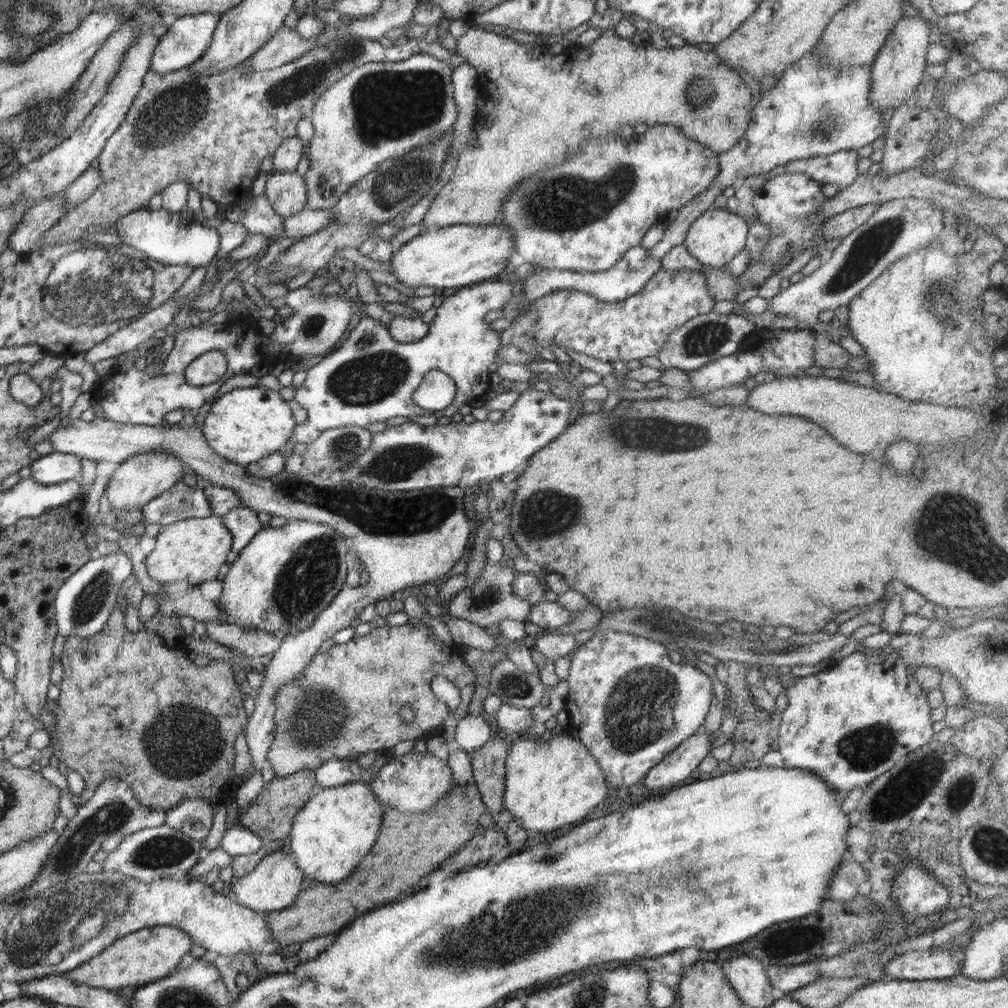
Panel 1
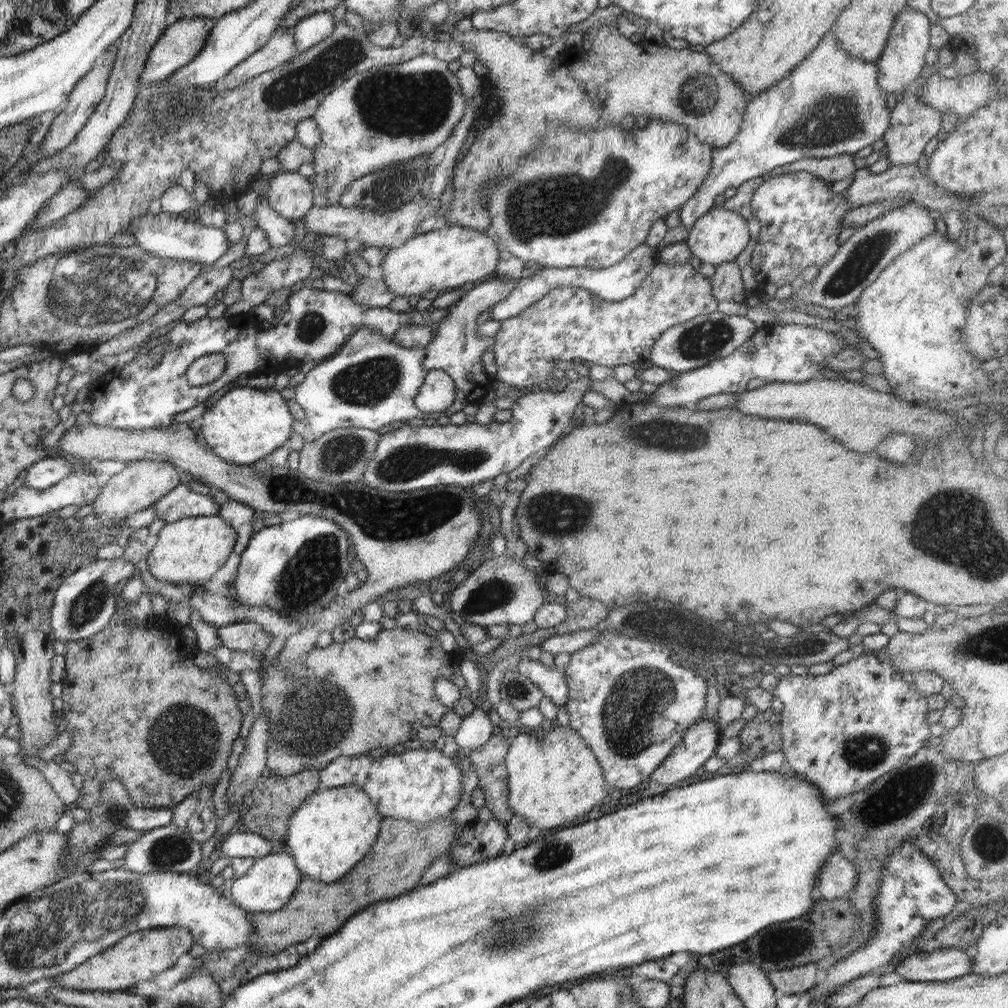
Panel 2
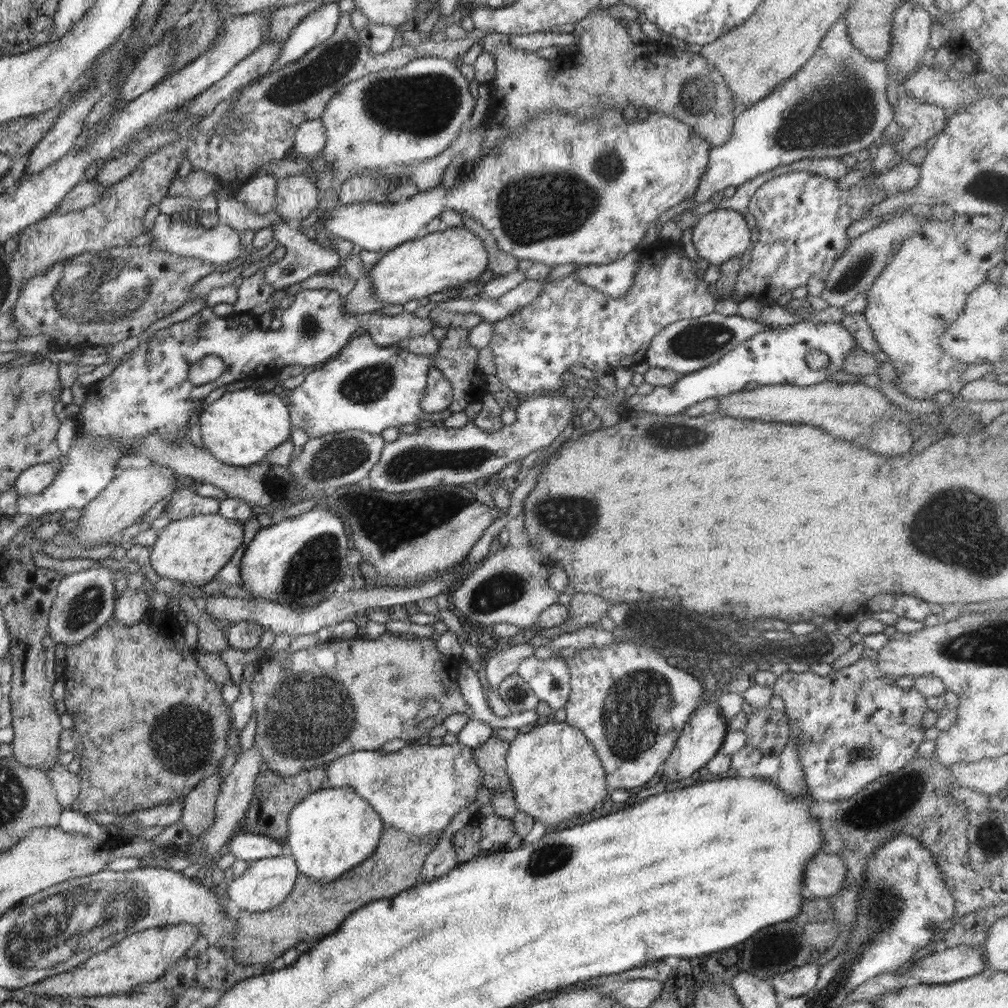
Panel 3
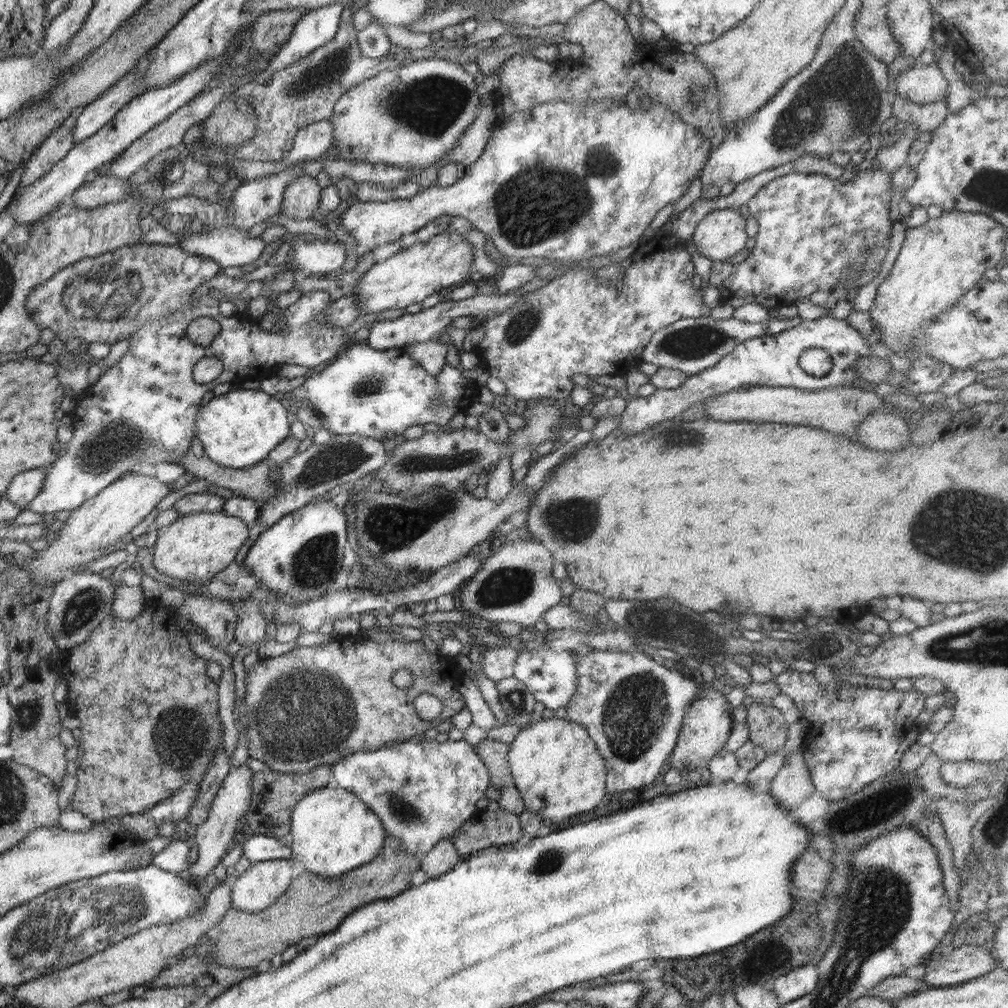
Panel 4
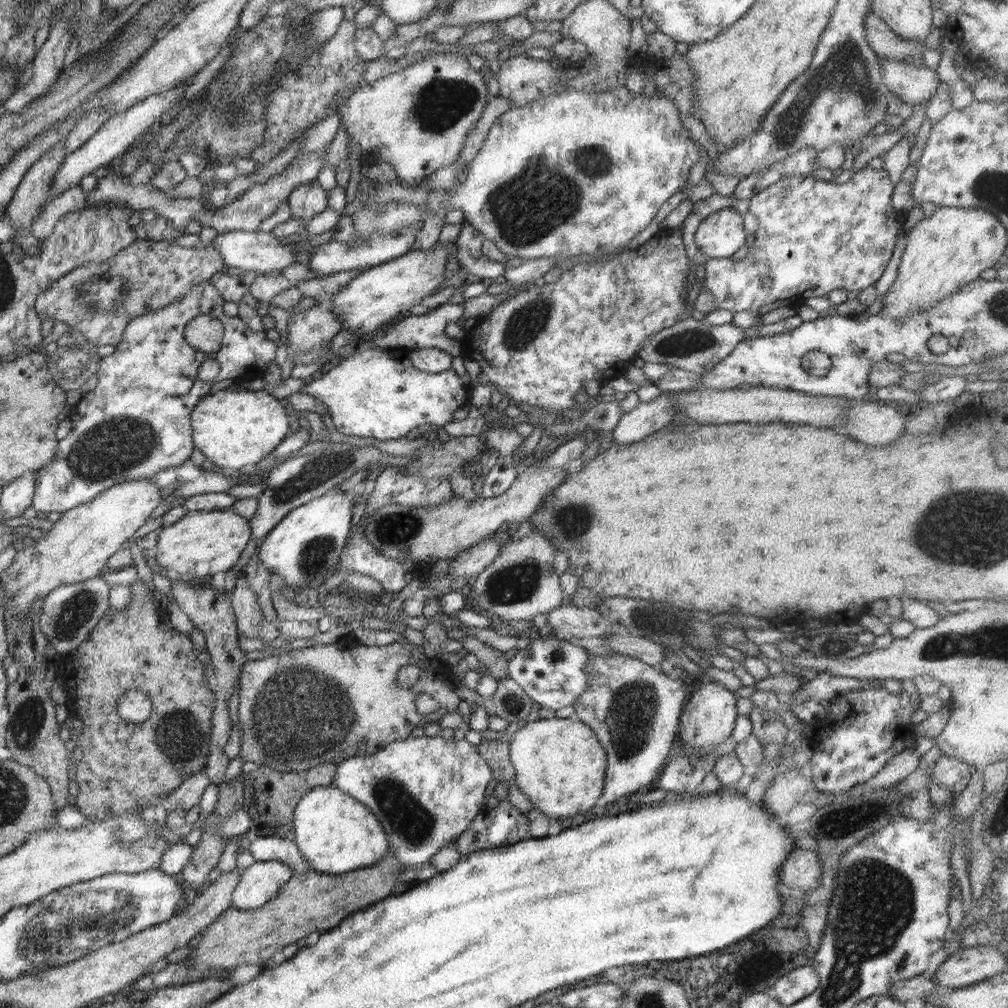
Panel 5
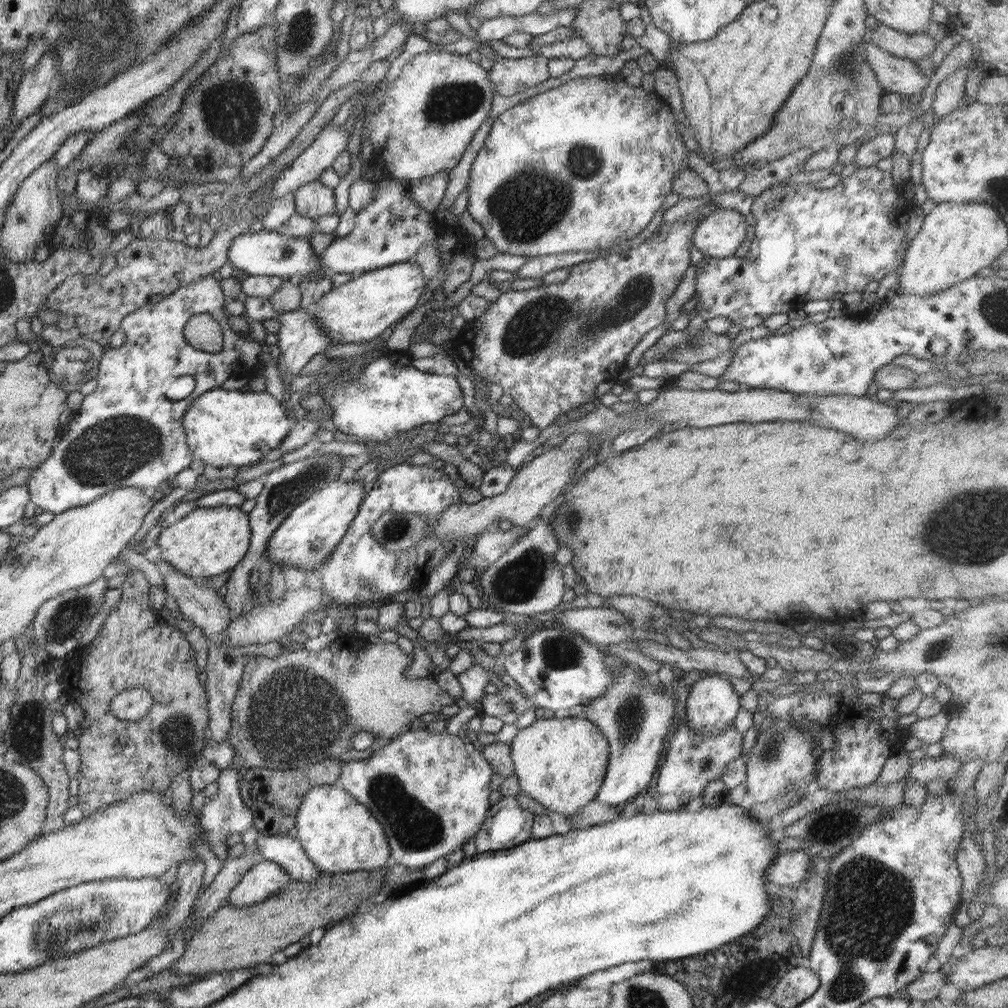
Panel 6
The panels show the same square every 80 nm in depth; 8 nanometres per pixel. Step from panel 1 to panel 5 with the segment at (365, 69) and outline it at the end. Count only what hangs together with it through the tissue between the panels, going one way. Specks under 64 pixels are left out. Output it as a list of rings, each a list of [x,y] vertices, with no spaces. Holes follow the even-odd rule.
[[[457,54],[450,55],[433,55],[427,57],[421,57],[418,60],[408,60],[405,68],[389,74],[388,76],[383,76],[378,80],[375,80],[373,84],[365,84],[358,87],[356,91],[352,93],[338,108],[338,115],[342,115],[342,126],[341,128],[346,130],[348,133],[348,147],[358,144],[362,154],[372,154],[378,161],[383,161],[390,164],[396,171],[399,180],[407,185],[414,185],[419,182],[422,178],[426,179],[432,172],[438,170],[439,168],[444,168],[454,164],[456,161],[460,161],[460,152],[464,148],[464,142],[470,134],[470,130],[476,126],[476,122],[480,120],[482,112],[484,112],[484,107],[486,103],[487,95],[487,85],[484,81],[484,77],[480,70],[474,70],[467,61],[466,57],[458,56]]]

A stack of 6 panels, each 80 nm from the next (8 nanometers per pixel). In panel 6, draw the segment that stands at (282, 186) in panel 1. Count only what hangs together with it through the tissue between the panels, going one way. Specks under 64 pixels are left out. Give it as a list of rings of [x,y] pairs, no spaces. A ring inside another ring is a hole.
[[[319,180],[310,182],[294,192],[295,212],[312,219],[335,212],[334,189]]]

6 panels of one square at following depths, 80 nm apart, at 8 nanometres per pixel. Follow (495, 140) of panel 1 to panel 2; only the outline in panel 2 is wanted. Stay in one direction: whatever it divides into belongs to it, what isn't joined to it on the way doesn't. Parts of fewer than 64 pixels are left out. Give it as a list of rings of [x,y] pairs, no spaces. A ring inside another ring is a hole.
[[[598,24],[586,31],[589,32],[588,37],[583,39],[580,46],[570,48],[570,52],[562,51],[554,58],[545,56],[541,50],[533,50],[519,38],[505,32],[474,28],[462,32],[453,28],[453,40],[461,44],[466,52],[473,52],[477,62],[487,68],[487,73],[481,78],[484,103],[480,108],[480,118],[475,121],[474,143],[453,170],[454,194],[450,206],[445,210],[448,225],[479,231],[490,230],[490,215],[478,191],[486,181],[496,183],[512,174],[520,166],[520,158],[534,152],[540,144],[540,138],[548,130],[560,127],[560,124],[570,124],[580,132],[588,132],[618,124],[626,116],[646,116],[648,120],[668,120],[688,126],[690,133],[713,149],[728,147],[736,139],[750,96],[706,51],[697,52],[689,47],[676,50],[647,41],[634,43],[619,32],[616,24]]]

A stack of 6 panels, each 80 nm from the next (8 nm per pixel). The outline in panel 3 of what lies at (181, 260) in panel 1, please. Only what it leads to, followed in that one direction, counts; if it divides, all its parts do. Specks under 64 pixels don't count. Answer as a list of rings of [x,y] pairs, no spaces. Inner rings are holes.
[[[159,213],[156,217],[155,223],[150,226],[149,230],[146,230],[145,228],[145,232],[152,234],[153,241],[151,244],[164,252],[173,253],[174,255],[180,257],[202,260],[206,263],[211,263],[219,267],[222,267],[223,265],[226,265],[238,258],[244,258],[244,256],[251,254],[252,250],[254,251],[254,248],[251,245],[240,247],[240,235],[242,232],[226,224],[218,224],[211,228],[205,228],[200,224],[190,224],[186,221],[185,216],[177,214],[169,216],[167,214]]]

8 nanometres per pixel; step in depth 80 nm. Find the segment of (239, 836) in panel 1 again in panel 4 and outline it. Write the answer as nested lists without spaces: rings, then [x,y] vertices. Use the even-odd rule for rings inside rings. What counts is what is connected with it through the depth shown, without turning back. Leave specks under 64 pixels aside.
[[[245,832],[242,840],[243,855],[251,863],[259,863],[265,860],[290,859],[293,860],[293,852],[279,839],[266,834],[250,834]]]

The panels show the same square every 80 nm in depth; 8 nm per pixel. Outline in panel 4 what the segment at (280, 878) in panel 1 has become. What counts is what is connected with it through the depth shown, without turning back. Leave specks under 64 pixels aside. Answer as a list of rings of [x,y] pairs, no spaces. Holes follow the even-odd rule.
[[[278,859],[251,863],[246,871],[233,879],[233,907],[250,913],[266,910],[286,893],[292,880],[293,860]]]

